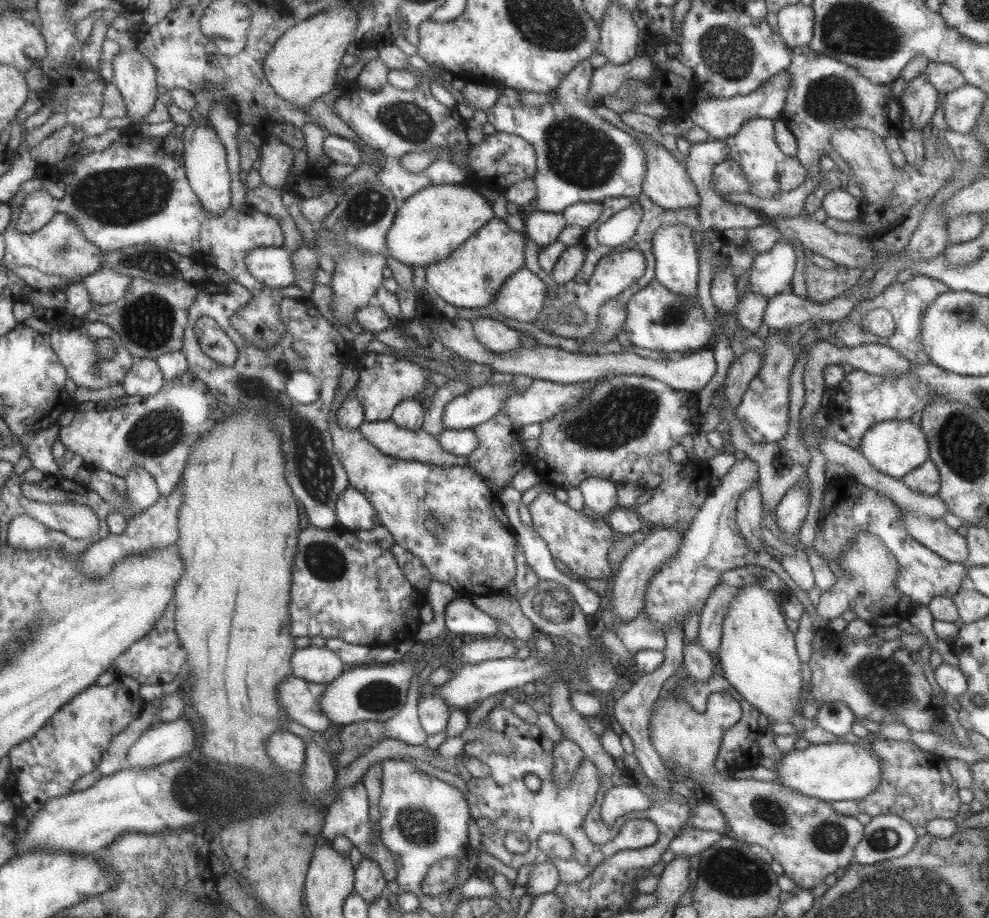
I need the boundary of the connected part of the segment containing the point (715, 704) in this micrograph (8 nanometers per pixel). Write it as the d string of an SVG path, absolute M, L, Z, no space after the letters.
M727 692L711 693L704 712L697 713L679 697L668 694L667 698L657 699L650 717L650 739L665 765L673 768L679 765L688 768L691 786L705 796L706 800L721 811L729 826L729 835L749 845L759 845L769 852L772 859L784 870L784 875L801 888L813 888L823 882L827 874L833 874L837 868L846 868L853 862L855 846L861 840L864 826L854 816L842 815L825 802L796 790L784 787L777 781L752 779L751 776L725 777L714 772L713 761L717 754L723 733L740 720L741 710L735 702L733 708L727 706Z

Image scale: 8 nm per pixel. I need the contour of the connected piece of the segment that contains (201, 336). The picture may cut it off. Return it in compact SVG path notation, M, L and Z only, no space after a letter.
M200 316L196 323L196 340L203 351L223 366L235 363L237 349L235 343L220 329L210 316Z

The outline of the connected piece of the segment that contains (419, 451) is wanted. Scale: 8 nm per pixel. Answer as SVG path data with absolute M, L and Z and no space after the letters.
M363 421L358 426L360 432L379 452L400 458L401 460L412 460L426 462L436 465L466 465L466 456L455 456L441 448L438 441L438 434L433 436L427 434L422 428L419 430L407 430L397 426L393 421Z

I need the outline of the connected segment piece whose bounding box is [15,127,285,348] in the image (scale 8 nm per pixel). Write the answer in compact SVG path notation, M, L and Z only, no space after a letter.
M131 127L119 134L107 148L101 152L88 153L73 161L67 169L65 178L65 194L63 198L52 198L44 190L28 194L20 204L15 228L23 234L39 230L56 212L69 215L69 218L79 226L79 232L87 242L93 243L104 252L113 252L120 248L129 248L136 244L149 244L172 250L181 256L188 256L194 263L203 267L213 267L222 270L232 281L244 286L250 294L250 299L241 310L235 311L228 320L251 346L255 348L270 348L285 332L280 319L280 300L284 297L278 289L261 284L246 267L246 256L254 248L281 247L283 236L277 220L269 214L253 209L252 212L236 211L231 205L223 216L207 216L200 206L198 198L187 182L183 167L182 140L171 133L163 138L147 138L133 132Z

